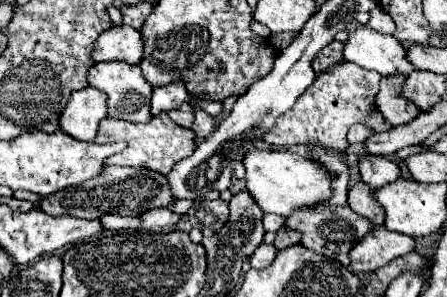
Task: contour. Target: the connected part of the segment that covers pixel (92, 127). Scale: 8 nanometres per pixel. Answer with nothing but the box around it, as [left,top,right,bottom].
[59,86,107,142]

